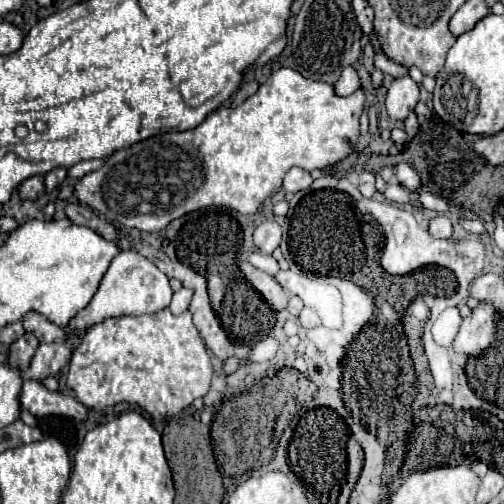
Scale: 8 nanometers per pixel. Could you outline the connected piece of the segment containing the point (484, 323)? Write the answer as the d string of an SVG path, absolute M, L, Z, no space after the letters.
M483 302L473 310L469 318L463 320L459 334L455 336L453 348L465 356L479 356L495 340L495 308L489 302Z

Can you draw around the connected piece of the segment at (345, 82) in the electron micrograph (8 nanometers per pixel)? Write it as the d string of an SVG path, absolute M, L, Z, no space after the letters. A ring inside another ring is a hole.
M348 66L343 68L343 72L341 72L341 76L335 84L335 92L341 96L347 96L347 94L353 94L359 86L361 86L361 81L355 68Z

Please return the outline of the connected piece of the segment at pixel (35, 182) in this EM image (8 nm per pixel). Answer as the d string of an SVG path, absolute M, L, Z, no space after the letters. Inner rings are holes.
M41 174L27 178L25 182L21 182L19 192L21 192L21 198L37 200L41 194L45 194L45 178Z

